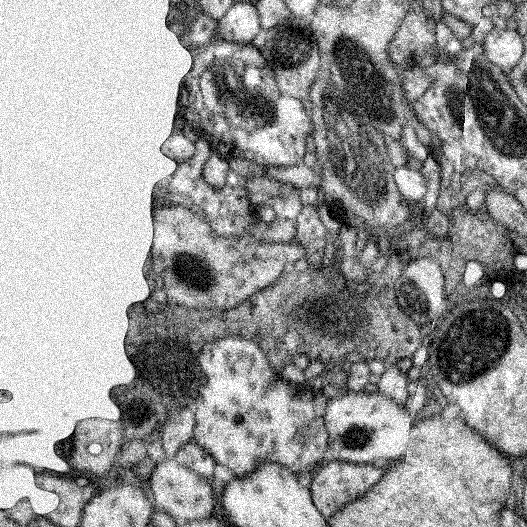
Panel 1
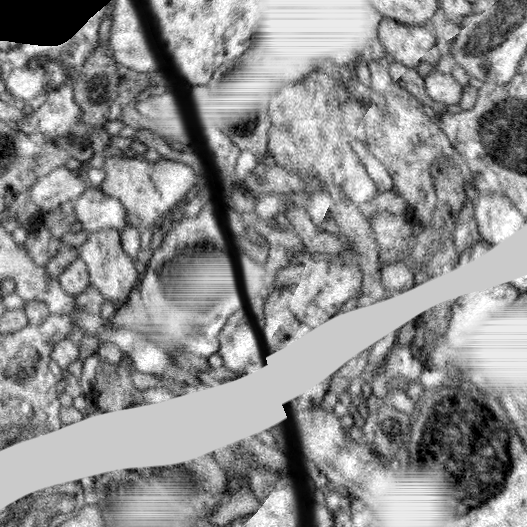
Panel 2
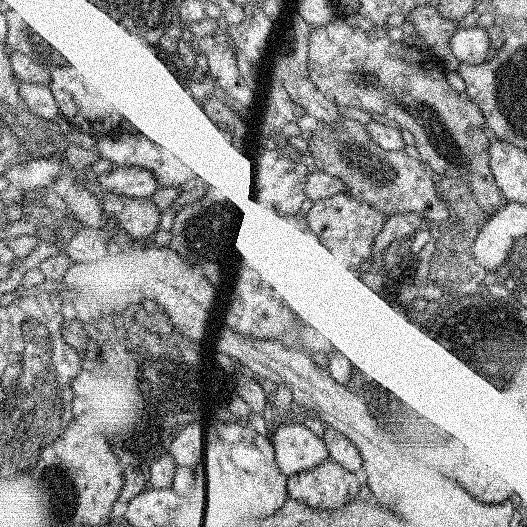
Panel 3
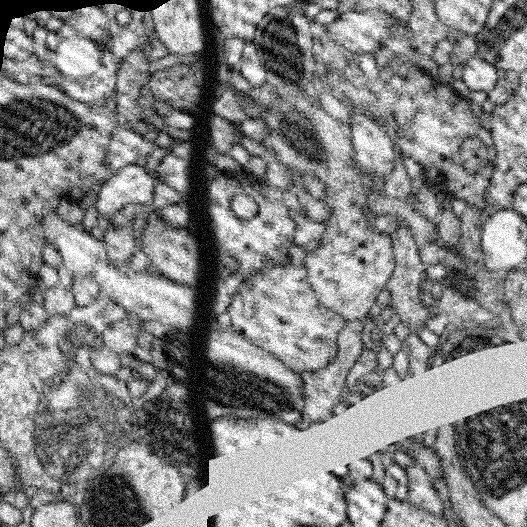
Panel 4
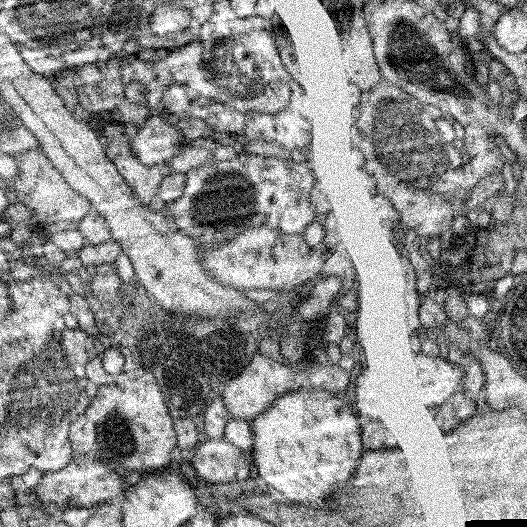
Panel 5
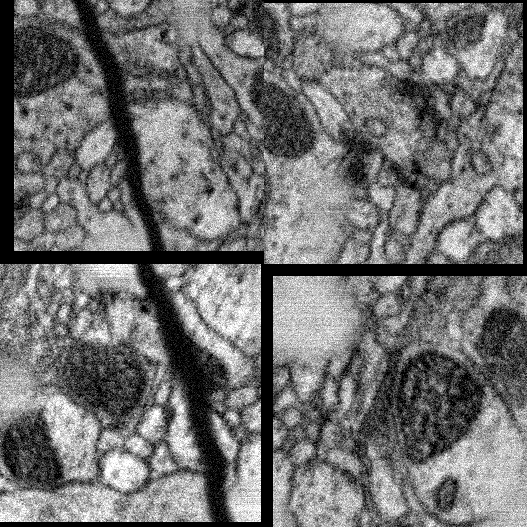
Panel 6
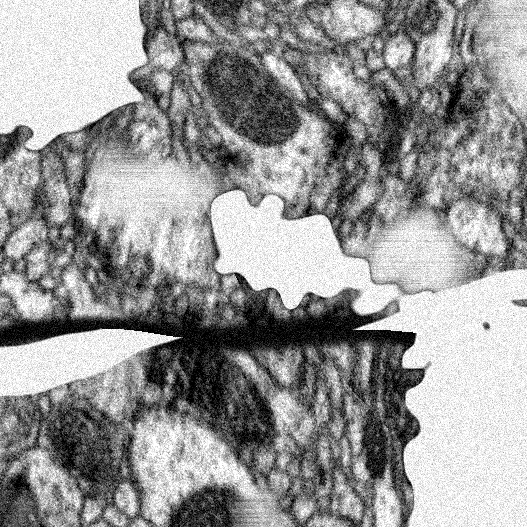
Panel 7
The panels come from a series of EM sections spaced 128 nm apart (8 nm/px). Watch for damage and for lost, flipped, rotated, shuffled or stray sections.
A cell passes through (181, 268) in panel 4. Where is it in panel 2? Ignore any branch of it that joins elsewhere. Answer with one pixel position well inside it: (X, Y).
(110, 270)

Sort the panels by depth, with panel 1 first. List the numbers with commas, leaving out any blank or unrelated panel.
1, 5, 3, 2, 4, 6, 7

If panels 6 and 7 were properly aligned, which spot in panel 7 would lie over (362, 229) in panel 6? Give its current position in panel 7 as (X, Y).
(341, 218)

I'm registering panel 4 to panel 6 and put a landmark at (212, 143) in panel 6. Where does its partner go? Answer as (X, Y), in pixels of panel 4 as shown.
(216, 181)

